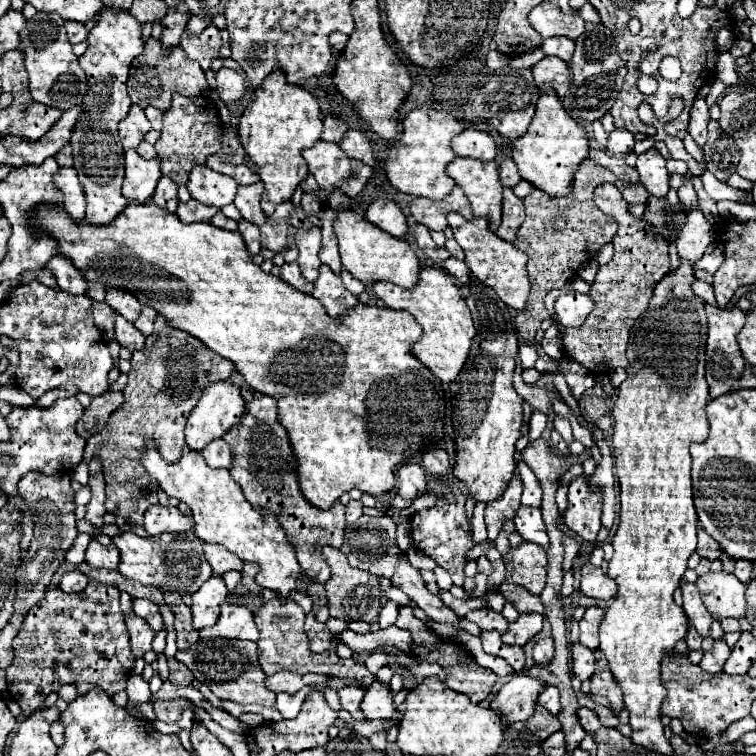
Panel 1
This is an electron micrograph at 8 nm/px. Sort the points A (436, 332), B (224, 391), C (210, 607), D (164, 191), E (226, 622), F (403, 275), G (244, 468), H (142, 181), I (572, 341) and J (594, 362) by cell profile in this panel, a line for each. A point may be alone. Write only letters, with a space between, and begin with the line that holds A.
A
B
C
D
E
F
G
H
I J

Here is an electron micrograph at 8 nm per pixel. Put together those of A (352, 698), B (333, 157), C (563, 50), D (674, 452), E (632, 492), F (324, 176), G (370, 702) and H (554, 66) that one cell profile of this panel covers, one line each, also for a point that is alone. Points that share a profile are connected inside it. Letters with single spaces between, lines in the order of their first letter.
A
B F
C
D E
G
H

